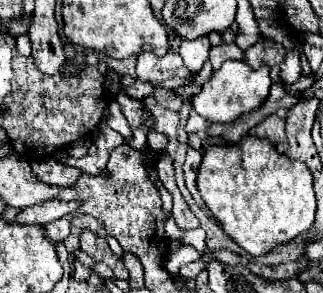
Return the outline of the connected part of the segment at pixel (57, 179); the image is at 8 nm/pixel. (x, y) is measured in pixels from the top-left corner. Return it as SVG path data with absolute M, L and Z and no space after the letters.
M40 158L32 162L32 172L38 176L38 180L42 180L44 184L50 186L62 186L62 188L70 188L84 172L80 172L78 168L60 164L52 158Z

